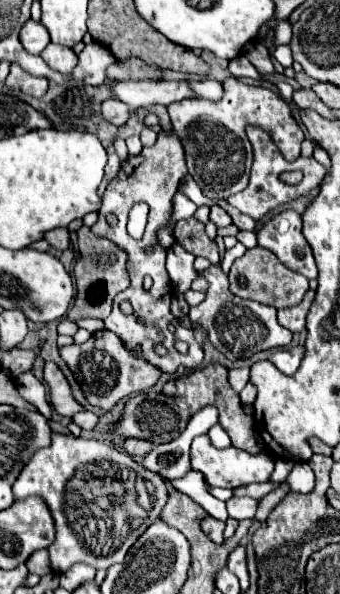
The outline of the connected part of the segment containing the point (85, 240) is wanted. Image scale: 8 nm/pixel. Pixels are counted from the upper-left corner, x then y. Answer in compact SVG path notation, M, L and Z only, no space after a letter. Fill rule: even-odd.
M81 227L79 229L79 251L81 251L81 261L77 261L75 265L75 283L77 283L77 297L73 307L67 313L67 319L71 321L79 321L83 317L97 317L97 319L107 319L107 315L111 313L111 305L113 305L113 297L129 287L129 275L125 269L125 261L127 255L123 255L123 251L119 247L115 247L115 243L107 241L107 239L97 239L89 227Z

